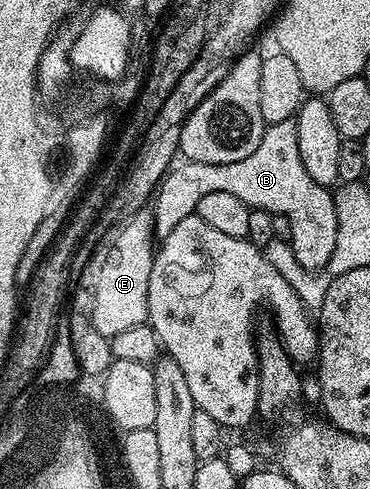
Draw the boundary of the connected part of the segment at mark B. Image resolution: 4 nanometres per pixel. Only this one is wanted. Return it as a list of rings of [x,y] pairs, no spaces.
[[[281,120],[281,124],[267,126],[261,136],[261,144],[257,144],[257,149],[245,156],[245,160],[237,160],[233,164],[184,161],[182,165],[168,170],[153,195],[156,239],[169,236],[181,220],[195,213],[197,204],[205,196],[212,192],[230,192],[252,210],[289,216],[291,251],[301,268],[321,270],[329,264],[329,256],[333,256],[333,248],[337,248],[335,195],[328,187],[318,186],[309,172],[305,172],[301,152],[297,152],[294,121]]]

